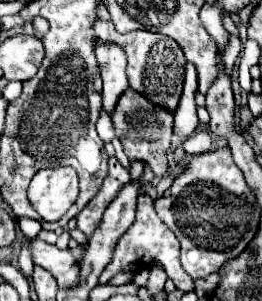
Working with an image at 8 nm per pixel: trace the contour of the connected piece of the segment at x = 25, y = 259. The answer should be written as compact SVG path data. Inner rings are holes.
M25 238L21 254L19 254L19 270L23 272L23 276L29 278L33 274L33 262L31 262L31 254L27 254L27 242L29 242L29 238Z

